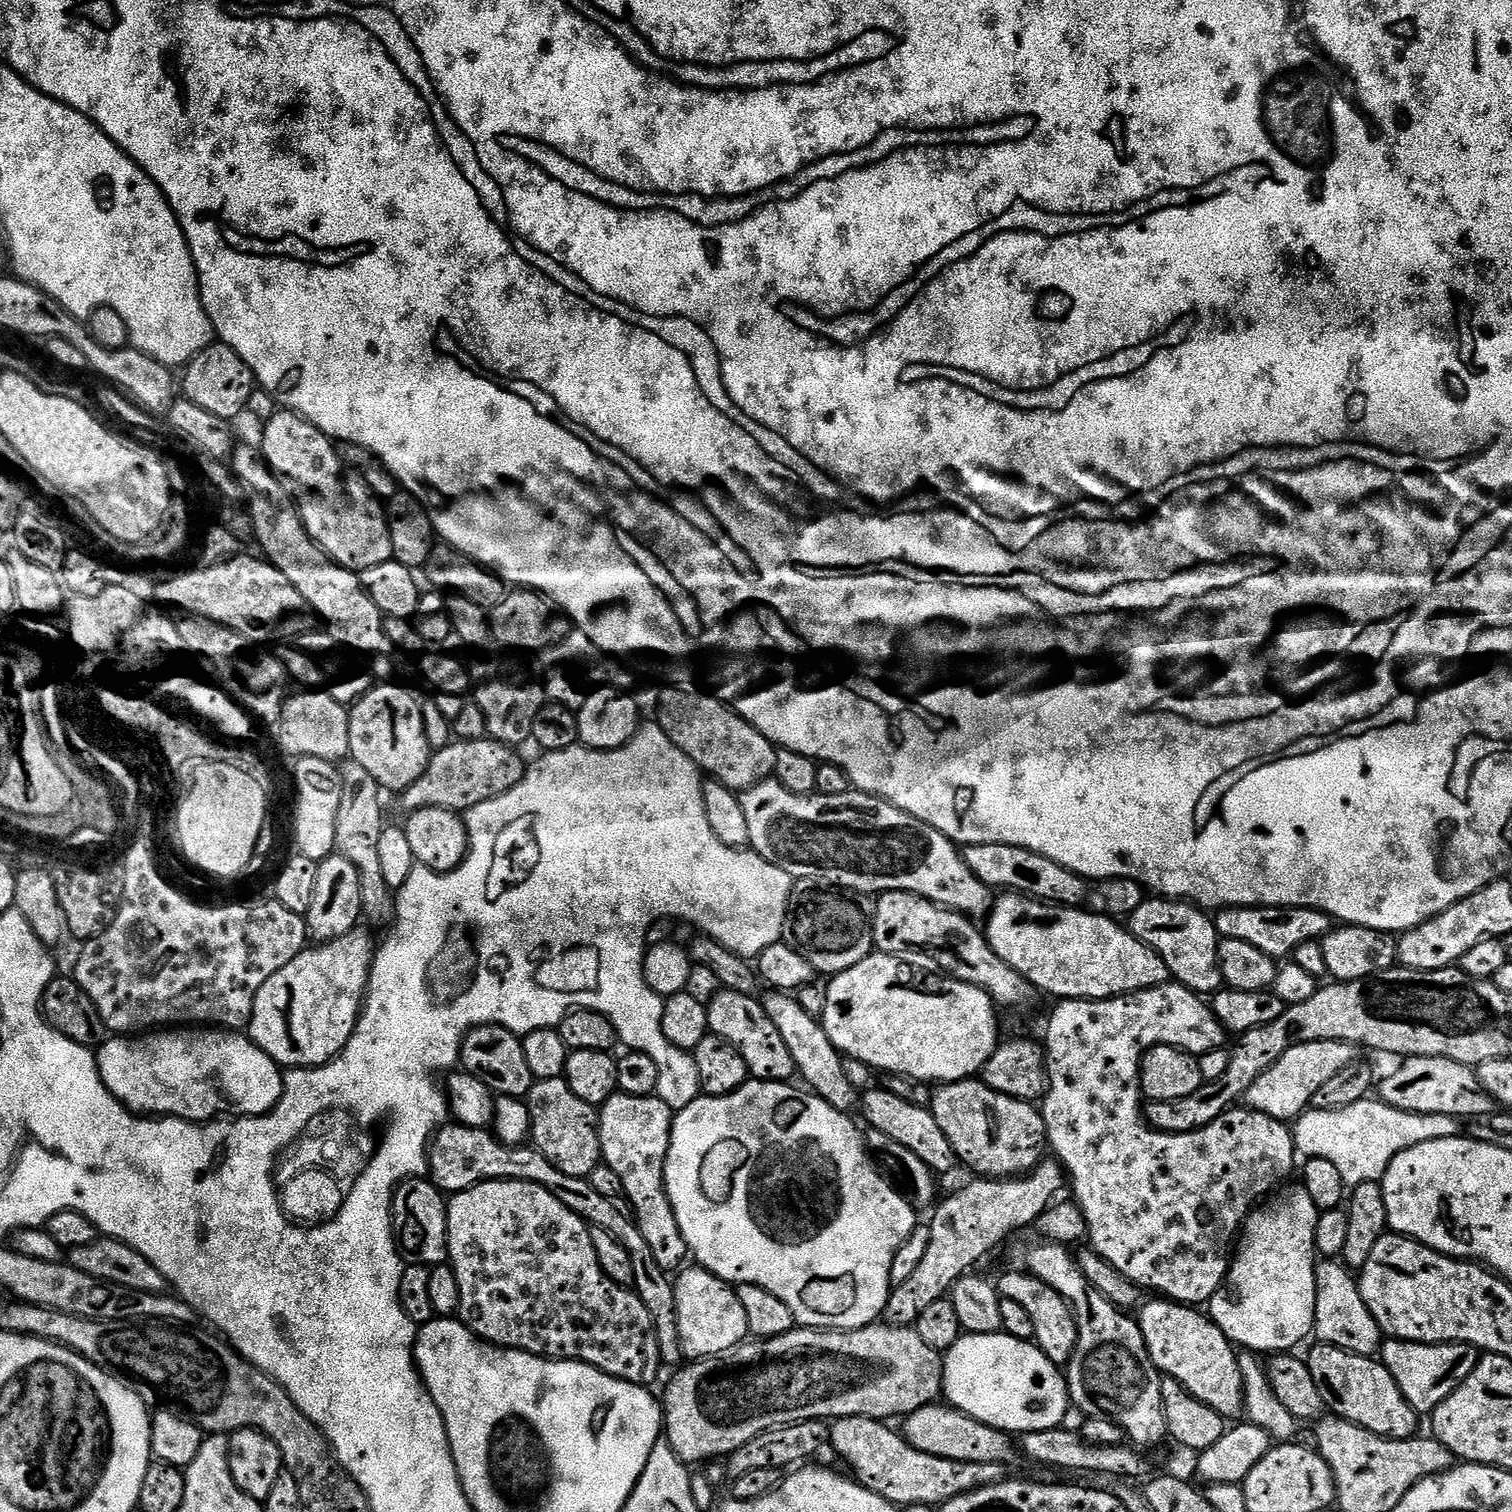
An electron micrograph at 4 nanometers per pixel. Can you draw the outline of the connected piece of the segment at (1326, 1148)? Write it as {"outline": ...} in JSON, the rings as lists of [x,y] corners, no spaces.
{"outline":[[[1369,1098],[1354,1102],[1354,1106],[1342,1106],[1334,1110],[1305,1110],[1296,1117],[1291,1125],[1292,1140],[1296,1143],[1297,1153],[1304,1158],[1326,1158],[1342,1174],[1345,1185],[1355,1186],[1366,1182],[1383,1181],[1386,1170],[1402,1150],[1410,1150],[1410,1146],[1418,1146],[1422,1142],[1430,1142],[1438,1138],[1450,1138],[1461,1131],[1461,1121],[1455,1116],[1446,1114],[1417,1114],[1403,1112],[1394,1106],[1385,1104],[1379,1098]]]}

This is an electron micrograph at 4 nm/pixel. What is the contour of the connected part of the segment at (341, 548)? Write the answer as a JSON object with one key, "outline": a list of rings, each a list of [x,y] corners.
{"outline":[[[278,410],[268,420],[263,421],[264,437],[258,441],[258,447],[264,461],[273,476],[280,481],[285,493],[294,501],[299,513],[300,521],[304,523],[308,536],[318,547],[326,553],[335,564],[342,568],[349,568],[351,572],[365,572],[370,566],[378,566],[382,562],[392,559],[390,546],[390,530],[386,508],[377,497],[371,494],[355,496],[348,492],[344,480],[340,477],[342,465],[336,457],[336,444],[329,440],[322,430],[318,430],[308,420],[304,420],[297,412]]]}

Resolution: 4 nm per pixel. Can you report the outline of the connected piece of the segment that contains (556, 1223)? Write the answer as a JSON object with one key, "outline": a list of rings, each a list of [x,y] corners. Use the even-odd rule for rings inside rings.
{"outline":[[[487,1180],[455,1193],[448,1200],[448,1259],[456,1275],[456,1289],[460,1295],[458,1318],[480,1339],[495,1344],[497,1348],[517,1348],[535,1356],[546,1356],[549,1360],[577,1360],[631,1384],[652,1386],[655,1382],[656,1375],[662,1369],[662,1361],[658,1350],[658,1334],[654,1318],[650,1318],[650,1310],[646,1310],[642,1298],[635,1290],[621,1288],[604,1273],[598,1262],[598,1254],[594,1254],[594,1238],[588,1221],[574,1214],[574,1210],[562,1206],[562,1202],[558,1202],[550,1190],[521,1180]]]}

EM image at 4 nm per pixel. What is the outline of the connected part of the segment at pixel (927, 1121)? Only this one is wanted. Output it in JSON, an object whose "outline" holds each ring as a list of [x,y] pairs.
{"outline":[[[882,1086],[871,1088],[869,1092],[863,1093],[862,1108],[863,1104],[864,1116],[869,1124],[867,1127],[873,1132],[886,1134],[886,1138],[898,1142],[898,1146],[906,1146],[906,1150],[918,1154],[918,1158],[926,1162],[926,1166],[933,1174],[952,1172],[958,1168],[954,1146],[950,1146],[950,1138],[942,1134],[942,1126],[938,1126],[931,1107],[923,1108],[914,1102],[905,1102],[903,1098],[897,1098]]]}

